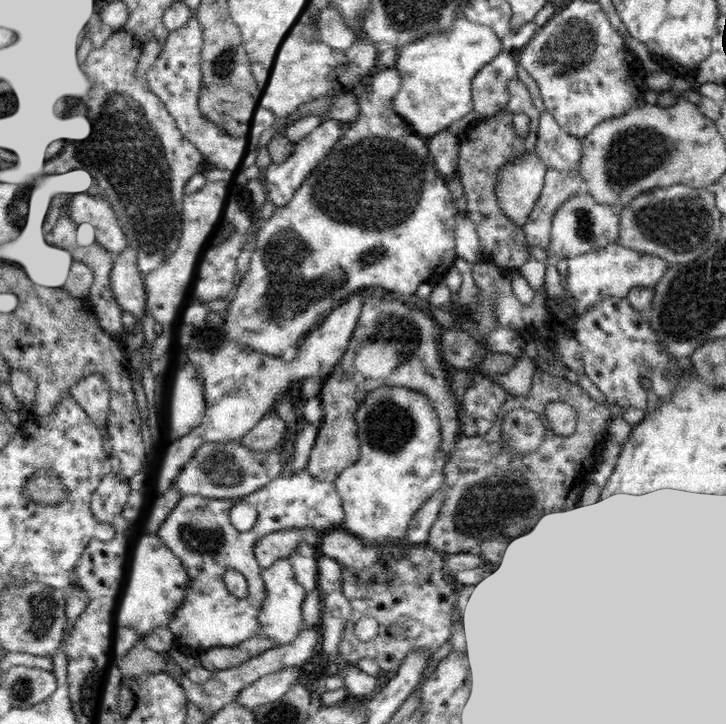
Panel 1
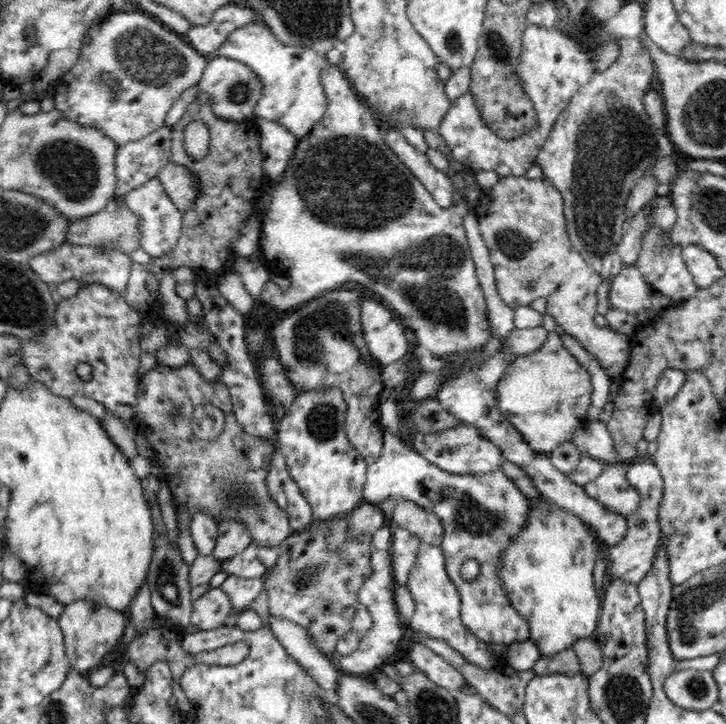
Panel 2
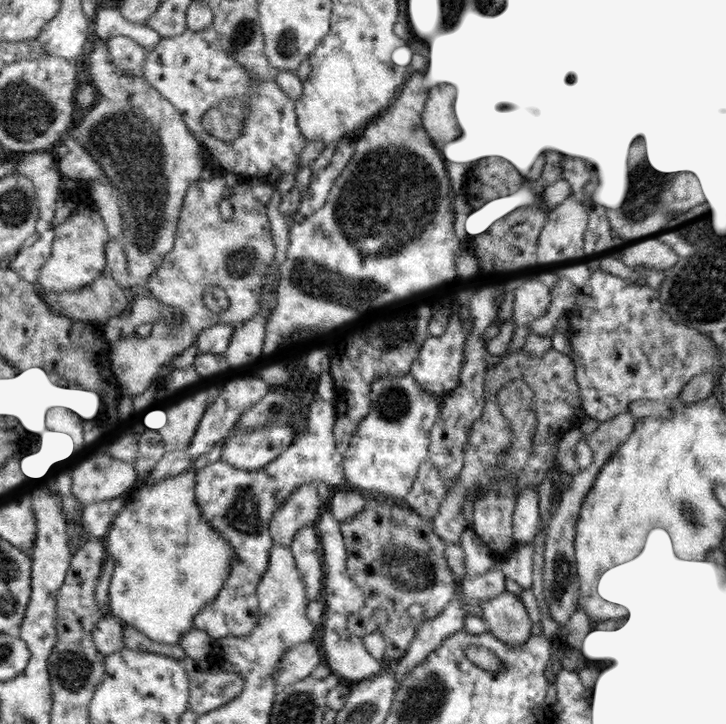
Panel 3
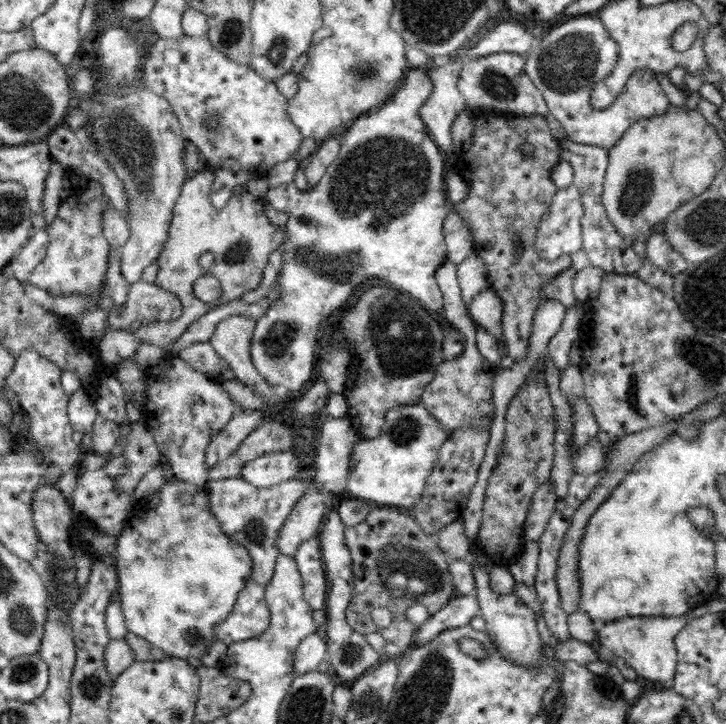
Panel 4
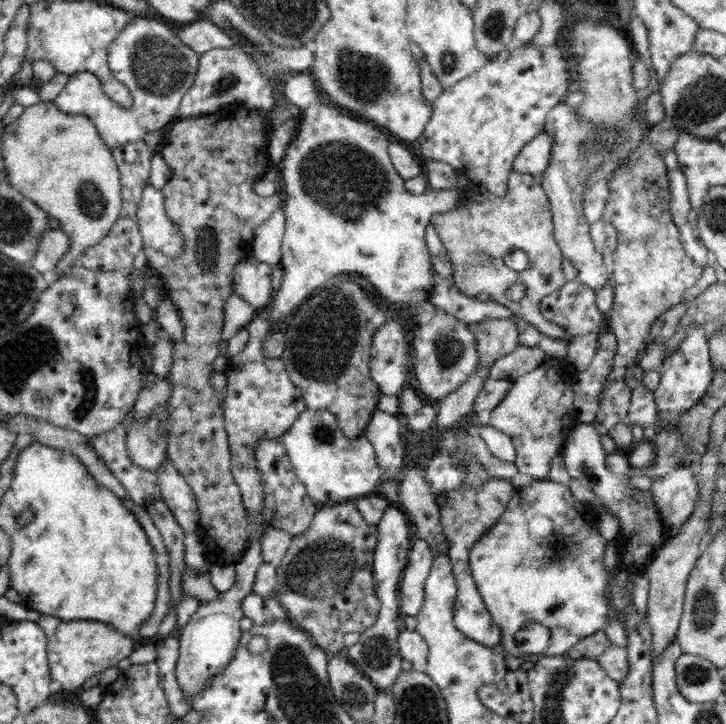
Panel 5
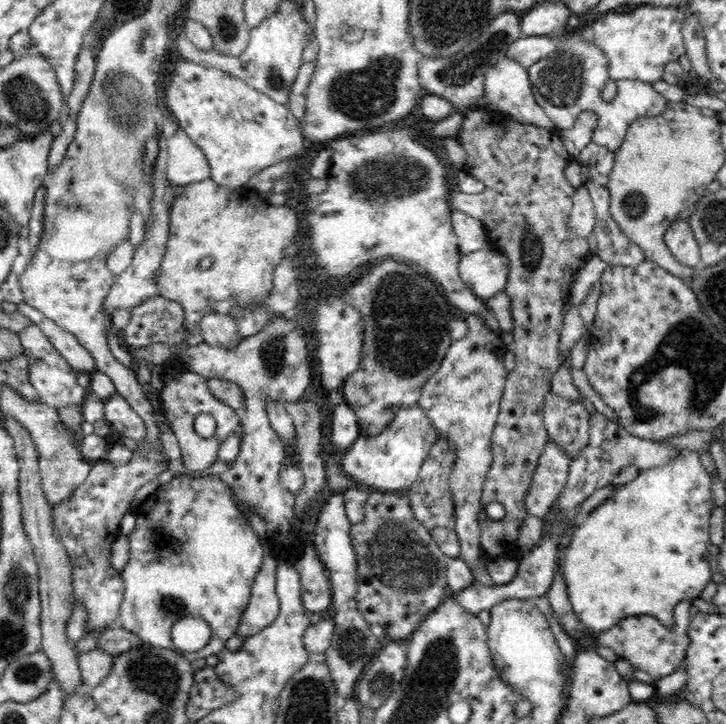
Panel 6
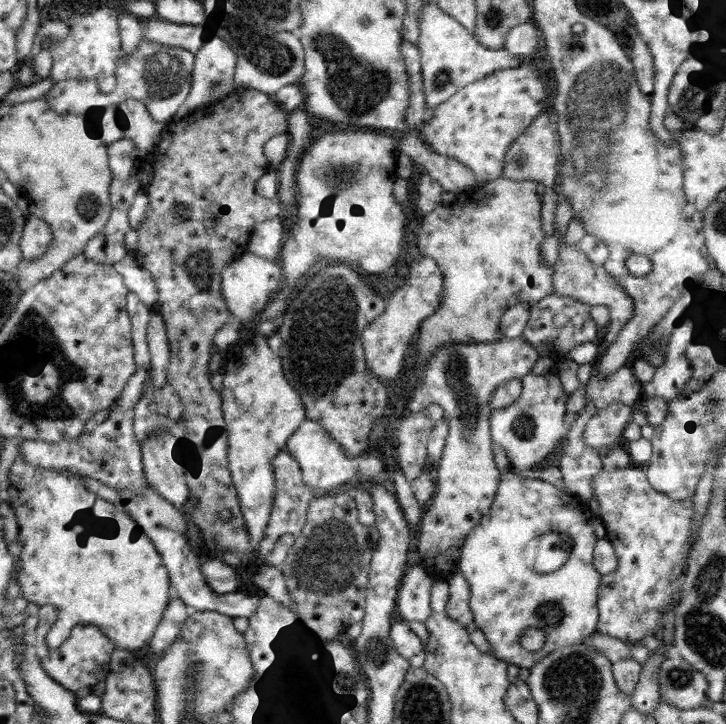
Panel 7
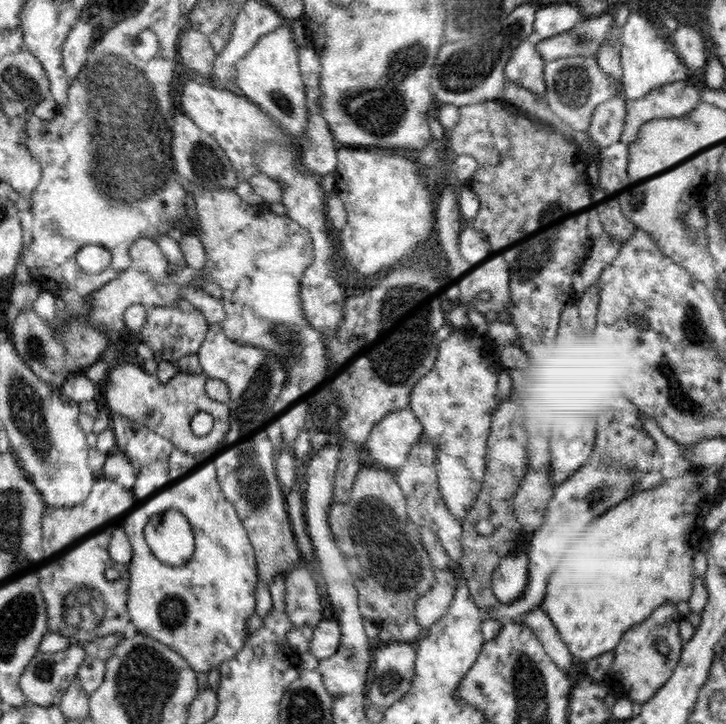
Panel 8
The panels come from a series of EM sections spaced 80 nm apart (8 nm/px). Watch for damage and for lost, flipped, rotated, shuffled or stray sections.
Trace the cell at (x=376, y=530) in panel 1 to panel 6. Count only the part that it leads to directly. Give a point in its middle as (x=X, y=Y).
(x=390, y=463)

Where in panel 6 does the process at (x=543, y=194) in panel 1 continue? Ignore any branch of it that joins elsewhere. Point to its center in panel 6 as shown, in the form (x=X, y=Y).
(x=582, y=224)

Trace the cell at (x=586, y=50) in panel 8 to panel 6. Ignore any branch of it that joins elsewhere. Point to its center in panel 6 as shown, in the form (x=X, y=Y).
(x=527, y=52)

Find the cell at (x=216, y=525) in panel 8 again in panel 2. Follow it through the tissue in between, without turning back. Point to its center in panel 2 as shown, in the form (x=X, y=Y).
(x=549, y=578)

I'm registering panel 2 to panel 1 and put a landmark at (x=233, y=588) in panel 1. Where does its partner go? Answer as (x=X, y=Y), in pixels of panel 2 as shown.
(x=471, y=574)

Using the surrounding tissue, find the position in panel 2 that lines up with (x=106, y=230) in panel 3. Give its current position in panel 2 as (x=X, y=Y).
(x=630, y=235)

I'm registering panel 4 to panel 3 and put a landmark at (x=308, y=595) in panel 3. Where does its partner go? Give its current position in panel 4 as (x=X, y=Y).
(x=314, y=597)

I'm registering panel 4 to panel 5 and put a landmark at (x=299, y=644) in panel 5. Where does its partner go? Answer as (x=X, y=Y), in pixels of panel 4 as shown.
(x=426, y=644)

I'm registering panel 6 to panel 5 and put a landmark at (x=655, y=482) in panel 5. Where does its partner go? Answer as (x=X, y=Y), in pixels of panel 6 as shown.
(x=81, y=475)

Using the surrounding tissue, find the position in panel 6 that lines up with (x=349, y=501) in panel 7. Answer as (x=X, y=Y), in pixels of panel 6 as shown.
(x=373, y=496)

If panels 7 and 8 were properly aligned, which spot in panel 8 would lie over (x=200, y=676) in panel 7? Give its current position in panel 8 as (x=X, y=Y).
(x=523, y=683)

